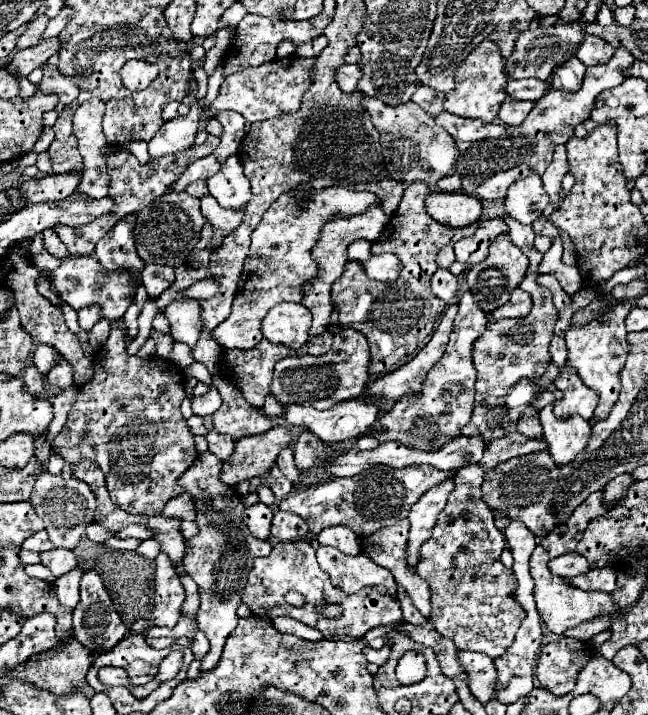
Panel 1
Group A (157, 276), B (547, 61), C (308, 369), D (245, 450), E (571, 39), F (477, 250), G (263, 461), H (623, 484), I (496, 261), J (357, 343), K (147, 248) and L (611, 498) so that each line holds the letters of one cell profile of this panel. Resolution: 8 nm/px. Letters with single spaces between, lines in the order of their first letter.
A
B E
C J
D G
F
H L
I
K

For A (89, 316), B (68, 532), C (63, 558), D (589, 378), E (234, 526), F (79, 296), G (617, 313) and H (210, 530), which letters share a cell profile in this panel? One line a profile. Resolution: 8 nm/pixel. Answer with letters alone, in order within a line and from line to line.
A
B
C
D G
E H
F

